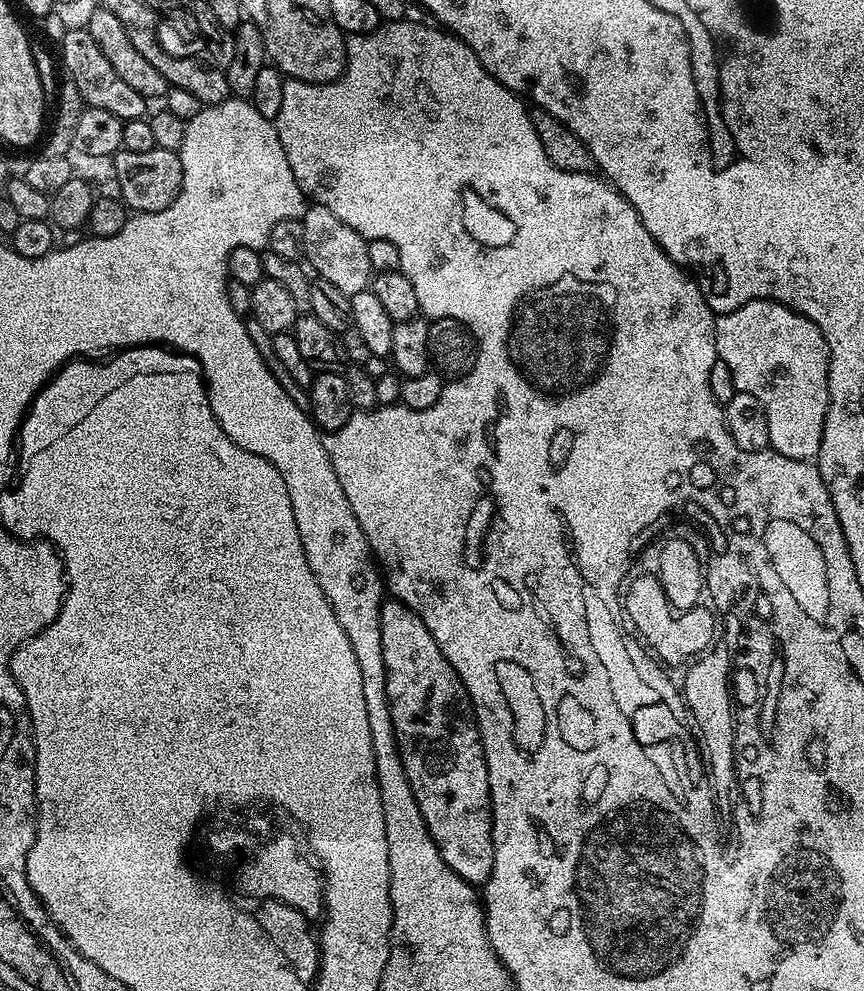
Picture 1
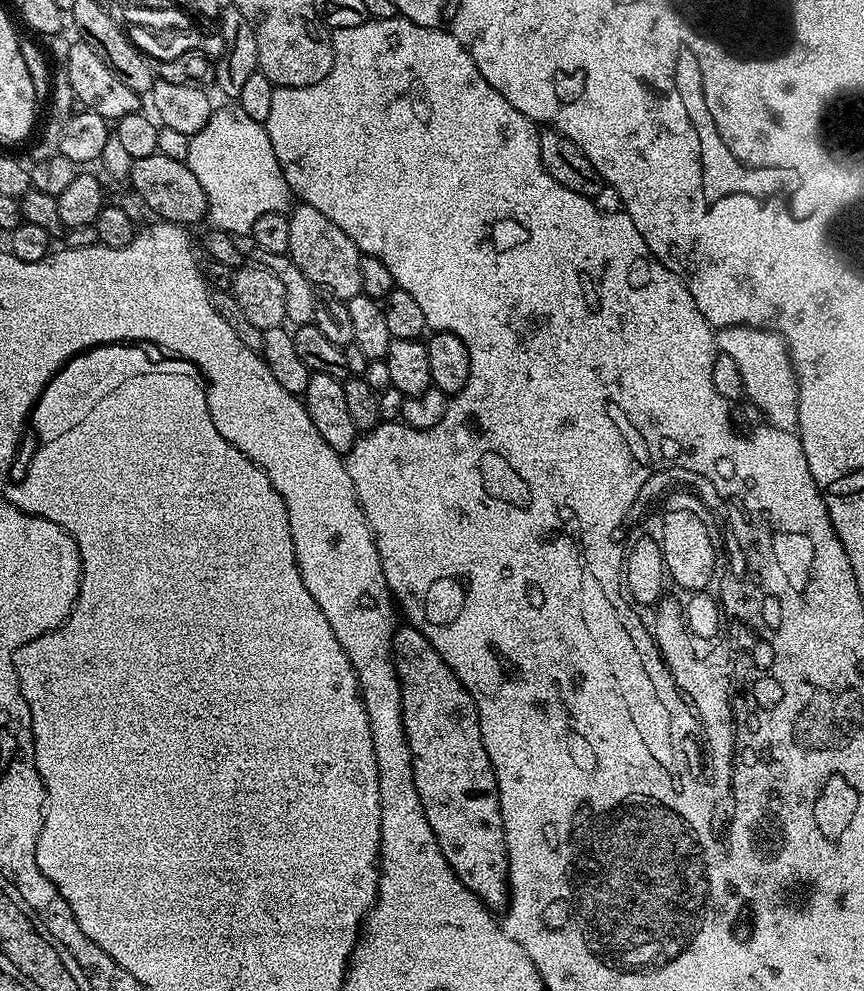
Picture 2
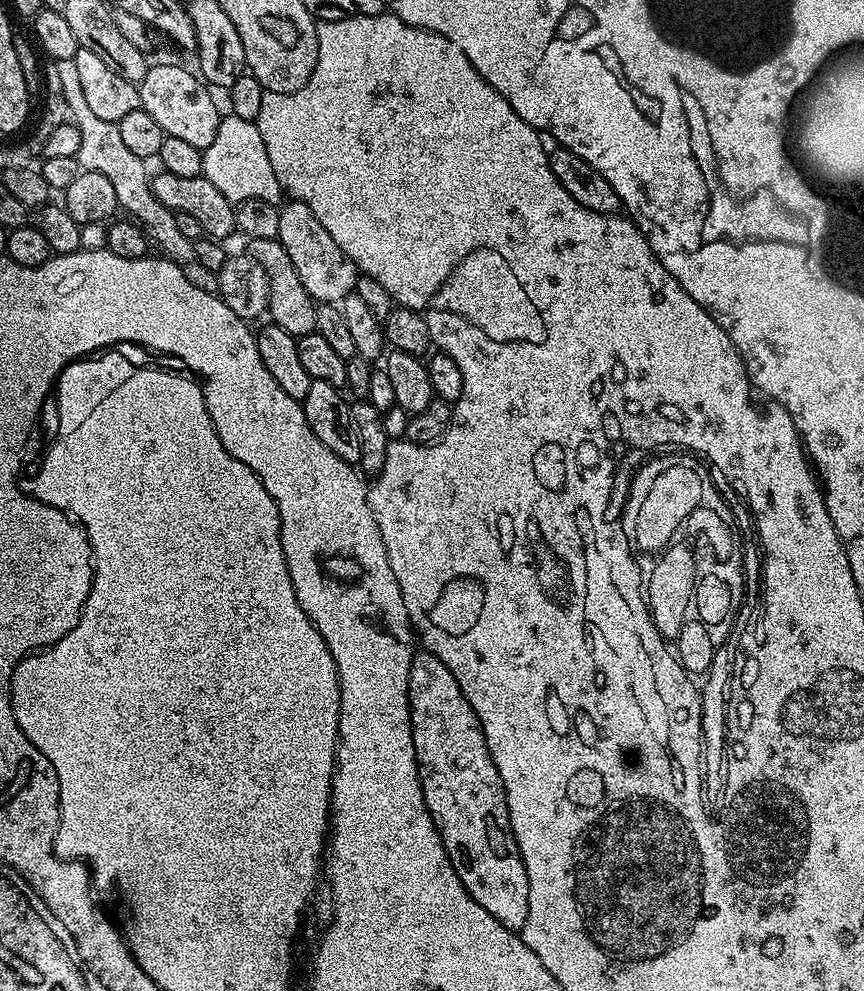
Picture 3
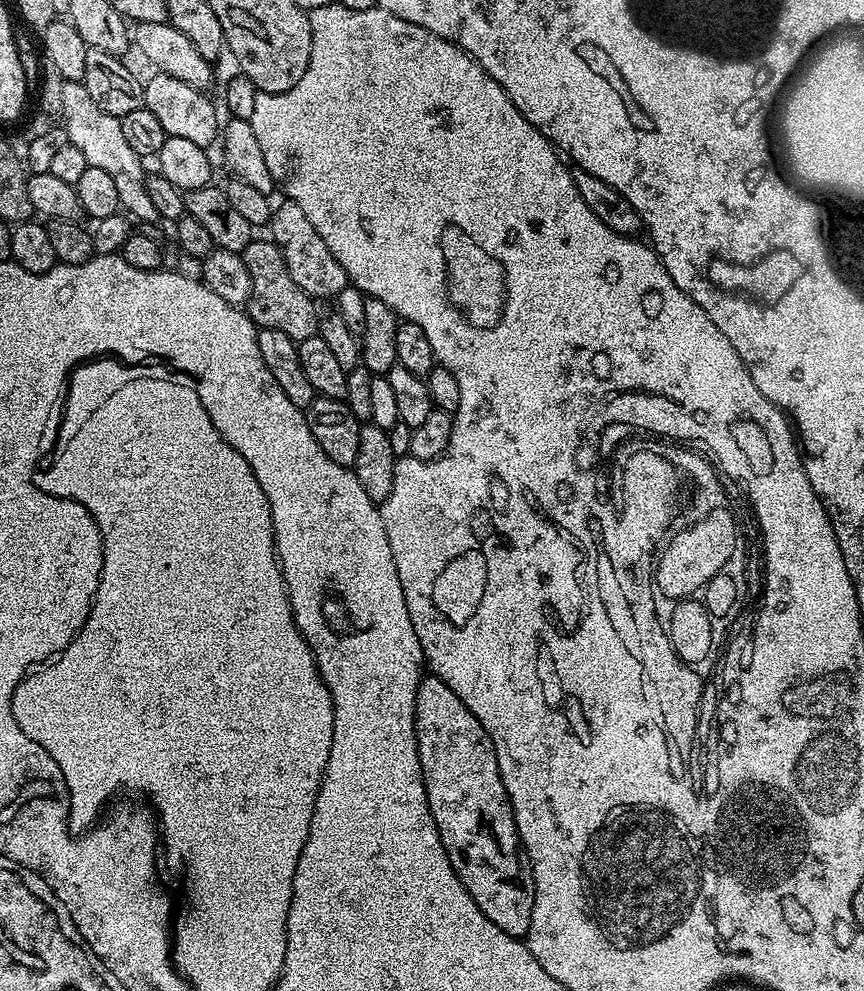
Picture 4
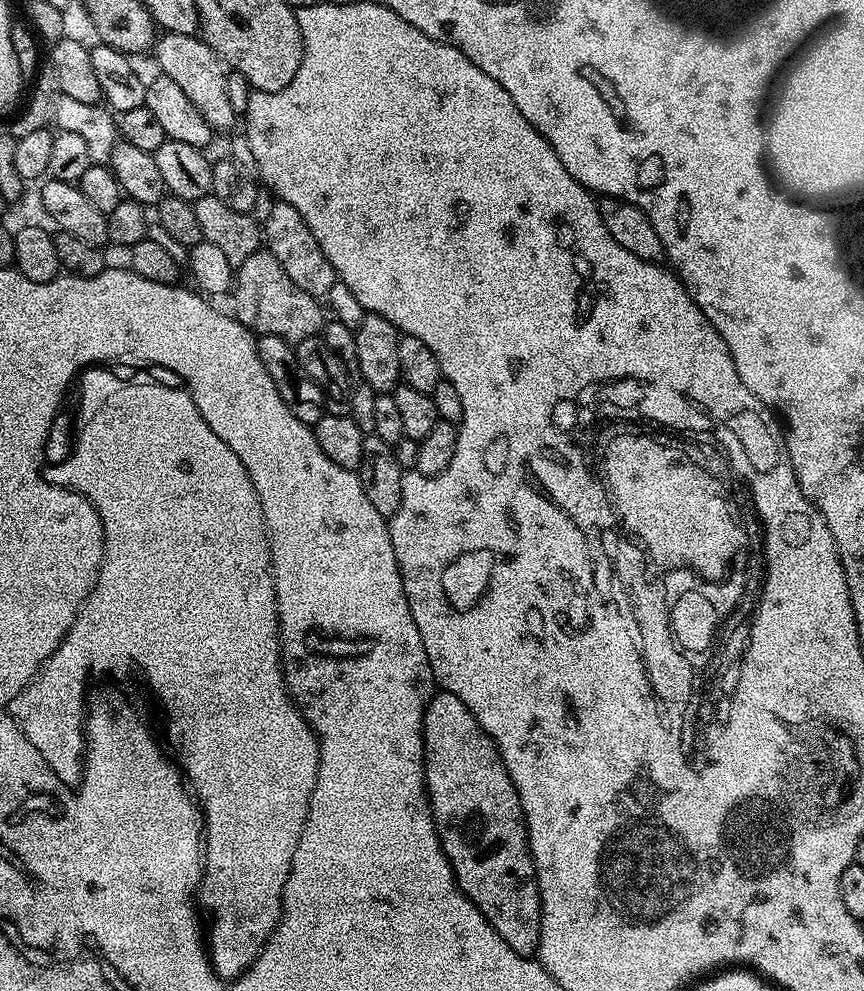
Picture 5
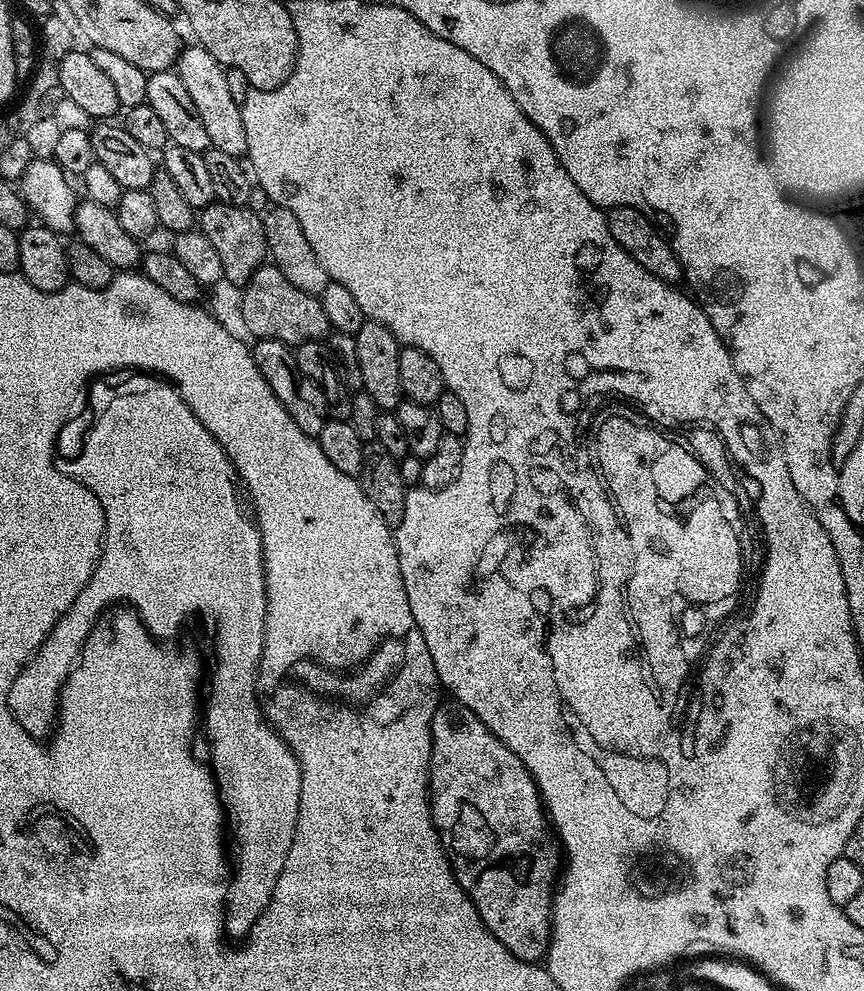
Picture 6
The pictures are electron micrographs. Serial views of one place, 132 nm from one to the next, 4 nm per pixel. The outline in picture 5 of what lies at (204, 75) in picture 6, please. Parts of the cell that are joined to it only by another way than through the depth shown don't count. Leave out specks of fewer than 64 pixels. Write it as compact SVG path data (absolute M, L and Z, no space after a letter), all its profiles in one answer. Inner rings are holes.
M163 33L154 45L156 60L160 63L159 71L168 76L180 89L186 93L186 98L194 102L194 107L200 111L202 118L217 133L227 128L237 127L238 113L230 106L230 97L226 94L228 72L216 51L205 44L199 35Z

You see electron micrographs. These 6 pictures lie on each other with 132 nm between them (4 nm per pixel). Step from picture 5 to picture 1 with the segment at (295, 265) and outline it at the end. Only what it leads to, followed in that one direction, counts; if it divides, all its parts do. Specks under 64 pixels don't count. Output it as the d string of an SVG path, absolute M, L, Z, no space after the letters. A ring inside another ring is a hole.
M309 203L305 207L304 229L306 230L306 264L319 279L338 286L342 294L352 297L359 292L369 291L373 278L373 270L370 266L370 254L368 253L368 241L358 230L350 230L342 218L337 218L326 206Z

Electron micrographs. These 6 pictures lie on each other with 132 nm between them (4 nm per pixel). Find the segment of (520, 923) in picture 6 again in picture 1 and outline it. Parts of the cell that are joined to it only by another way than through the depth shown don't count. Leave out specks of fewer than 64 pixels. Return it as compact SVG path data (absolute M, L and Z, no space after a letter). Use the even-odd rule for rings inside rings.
M395 598L385 599L380 608L380 625L382 626L382 662L386 666L386 698L390 706L390 718L394 722L394 734L396 735L396 745L402 758L402 766L406 770L406 778L410 782L410 790L414 790L414 798L418 802L418 810L430 830L430 838L434 838L434 846L442 854L446 866L454 870L466 883L473 886L482 886L490 878L494 870L494 842L492 841L492 799L490 798L490 786L488 785L488 767L484 757L484 747L480 741L480 729L476 726L476 715L472 713L472 703L468 697L468 692L462 686L454 666L446 662L446 654L438 650L438 642L434 642L434 634L426 630L426 622L410 610L401 600Z

